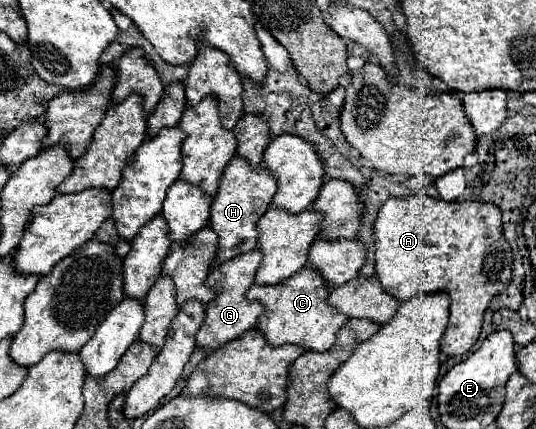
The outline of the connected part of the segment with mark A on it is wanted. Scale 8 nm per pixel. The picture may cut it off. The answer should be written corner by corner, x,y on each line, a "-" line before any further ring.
415,194
405,198
389,198
375,220
375,272
381,286
405,302
413,294
421,292
445,292
451,298
451,316
447,332
443,334
441,348
447,356
465,354
479,338
483,314
491,302
513,278
513,254
511,246
503,238
501,210
495,204
475,202
445,202
427,194

